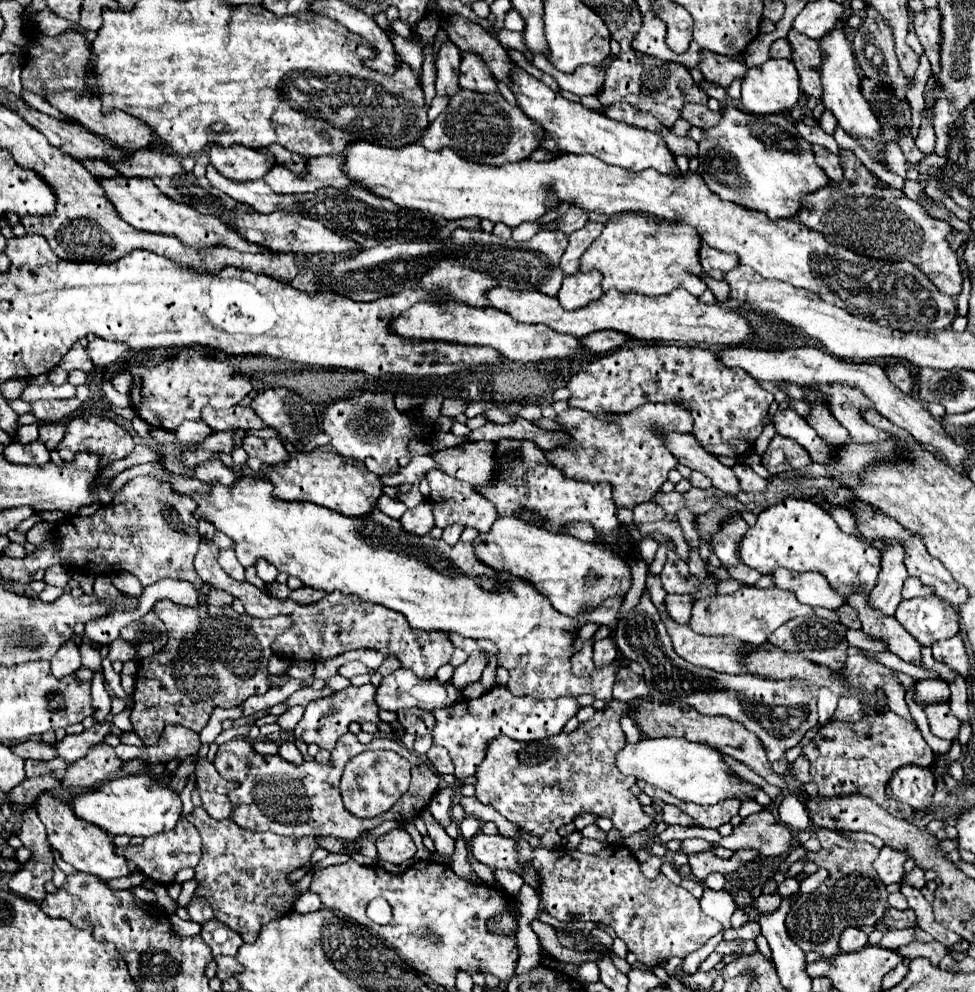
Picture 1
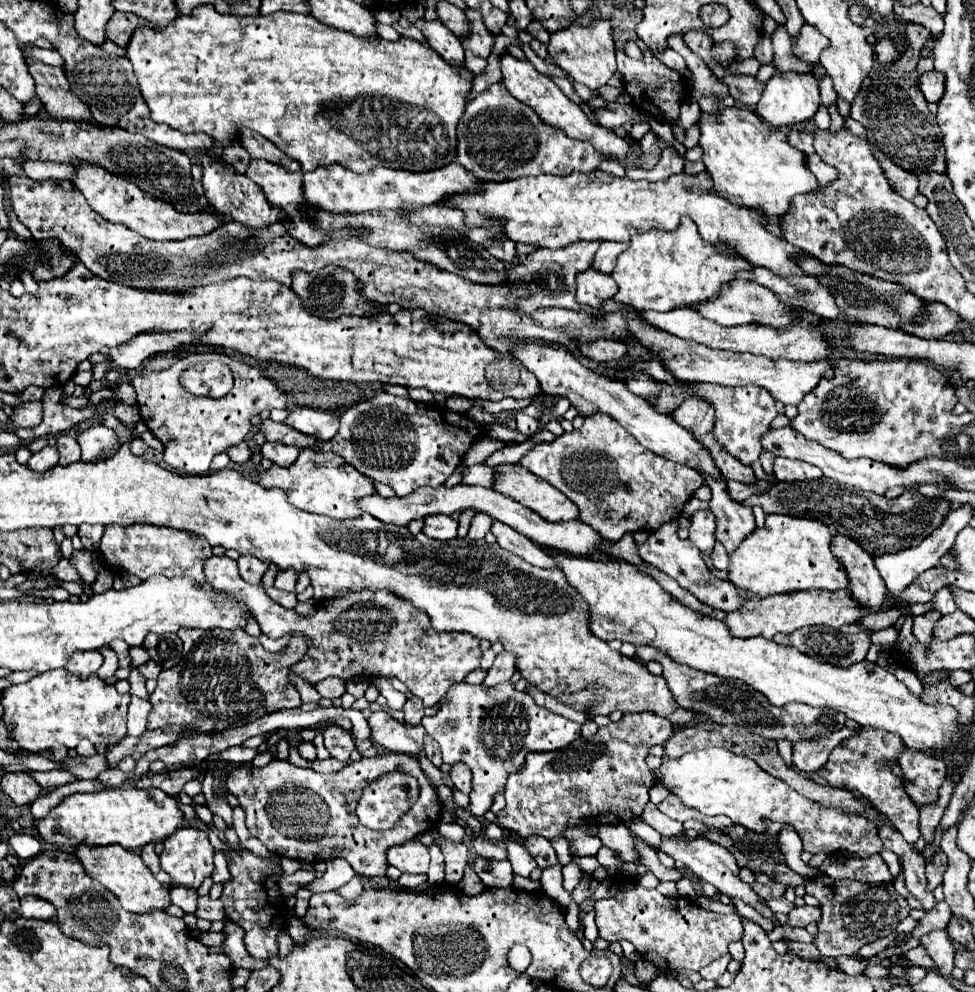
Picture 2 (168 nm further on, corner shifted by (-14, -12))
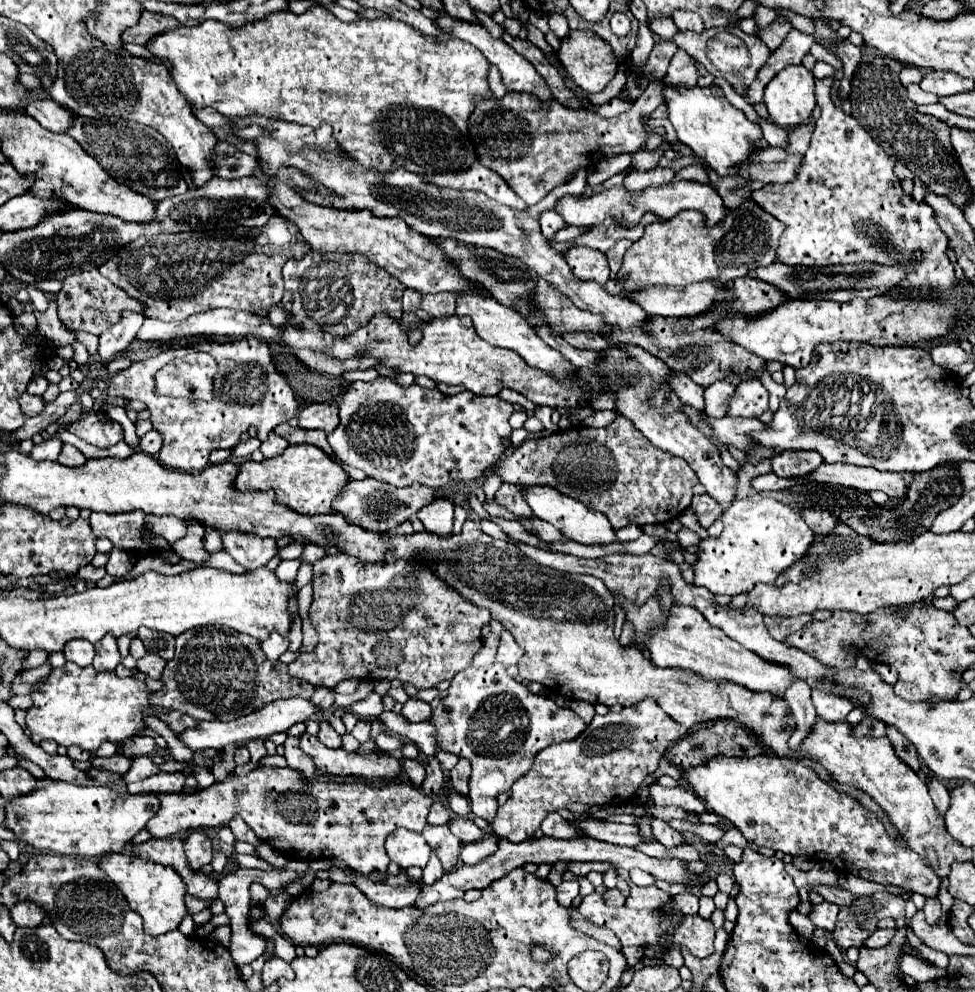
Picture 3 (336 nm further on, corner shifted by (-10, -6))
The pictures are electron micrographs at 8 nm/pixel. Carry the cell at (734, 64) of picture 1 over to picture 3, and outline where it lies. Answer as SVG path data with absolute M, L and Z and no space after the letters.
M676 10L676 12L672 14L672 20L676 22L678 30L704 30L702 18L698 18L698 14L694 14L694 12Z

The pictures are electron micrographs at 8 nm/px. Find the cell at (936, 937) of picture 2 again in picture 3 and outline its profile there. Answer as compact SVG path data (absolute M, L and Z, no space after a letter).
M926 898L926 904L924 904L924 914L926 914L926 922L934 926L934 924L936 924L936 920L940 918L940 914L942 914L938 898Z

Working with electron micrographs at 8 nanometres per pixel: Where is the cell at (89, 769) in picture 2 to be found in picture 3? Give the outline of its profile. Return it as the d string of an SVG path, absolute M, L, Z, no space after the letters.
M116 754L112 758L92 758L92 764L94 768L98 770L110 770L110 772L116 772L116 774L126 774L132 766L132 760L122 756L122 754Z

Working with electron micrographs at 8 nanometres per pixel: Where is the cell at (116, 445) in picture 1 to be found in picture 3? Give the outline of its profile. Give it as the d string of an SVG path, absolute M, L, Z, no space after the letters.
M150 430L146 432L142 438L140 438L140 446L142 446L142 452L154 456L158 454L158 450L162 448L162 434L158 434L158 430Z

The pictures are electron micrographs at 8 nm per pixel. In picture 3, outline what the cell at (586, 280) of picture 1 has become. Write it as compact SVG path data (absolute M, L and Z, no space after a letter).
M570 246L564 258L572 268L574 276L580 280L594 280L600 286L610 280L610 268L606 256L600 250L592 250L588 246Z

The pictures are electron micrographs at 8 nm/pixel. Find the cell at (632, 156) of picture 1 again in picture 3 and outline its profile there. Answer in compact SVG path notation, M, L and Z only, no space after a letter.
M440 14L440 16L434 20L434 24L440 26L440 30L446 30L446 34L452 34L454 38L460 38L460 40L470 42L472 46L476 46L476 48L486 56L486 60L488 60L490 64L494 64L494 66L500 70L502 80L504 80L504 84L506 84L508 90L512 90L512 92L528 92L528 94L538 96L540 100L552 100L552 94L550 94L546 82L544 82L542 76L534 70L534 66L530 66L530 62L528 62L526 58L518 56L506 42L502 42L500 38L492 38L484 26L472 24L472 22L464 22L464 20L458 20L458 18L450 18L448 14Z

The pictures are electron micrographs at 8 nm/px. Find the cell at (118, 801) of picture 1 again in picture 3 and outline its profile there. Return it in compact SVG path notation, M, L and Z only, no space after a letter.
M48 782L34 792L6 800L4 828L12 830L18 840L40 852L100 858L122 852L126 844L146 828L148 820L158 812L154 794L118 796L106 786L74 786L68 782Z

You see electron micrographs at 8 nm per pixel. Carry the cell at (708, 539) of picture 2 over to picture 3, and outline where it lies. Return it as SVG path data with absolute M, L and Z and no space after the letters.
M708 494L702 496L694 496L692 504L690 504L692 512L698 516L698 522L702 528L708 528L716 518L720 518L722 508L718 506L718 502L714 502Z

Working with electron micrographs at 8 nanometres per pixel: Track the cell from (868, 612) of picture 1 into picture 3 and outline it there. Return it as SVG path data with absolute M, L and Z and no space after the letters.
M810 506L806 510L800 510L800 514L802 514L804 522L810 526L810 530L814 530L814 534L818 534L818 536L826 536L836 526L834 516L822 506Z

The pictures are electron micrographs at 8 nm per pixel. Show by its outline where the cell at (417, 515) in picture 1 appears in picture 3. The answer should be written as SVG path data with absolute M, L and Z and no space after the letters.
M434 498L430 506L418 510L418 518L428 532L434 532L438 536L448 536L452 532L454 502L448 498Z

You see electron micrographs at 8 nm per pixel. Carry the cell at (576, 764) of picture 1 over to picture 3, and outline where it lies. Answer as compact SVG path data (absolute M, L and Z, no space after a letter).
M644 698L642 702L624 708L622 712L614 714L608 712L606 716L594 716L594 720L590 722L588 730L584 734L580 734L576 740L568 740L568 742L560 742L560 744L552 744L548 748L544 748L530 772L526 776L522 776L520 780L514 782L512 786L512 796L508 798L508 802L504 806L500 806L496 820L492 824L492 830L500 836L506 838L508 842L522 842L534 836L534 832L540 828L540 822L546 818L546 814L550 814L556 808L566 806L568 802L584 802L584 804L628 804L634 796L634 792L638 790L640 782L652 774L660 760L664 758L666 750L680 738L684 738L688 734L688 730L684 726L678 726L654 700Z

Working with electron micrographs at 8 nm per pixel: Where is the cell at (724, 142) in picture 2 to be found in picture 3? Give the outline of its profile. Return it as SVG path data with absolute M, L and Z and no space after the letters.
M662 82L662 96L668 110L668 120L672 122L678 140L690 146L692 152L704 158L710 164L710 168L716 170L720 176L738 176L734 164L746 160L752 152L756 152L752 142L762 138L760 126L752 124L744 116L744 112L734 108L718 86L688 88L682 84L670 86Z

